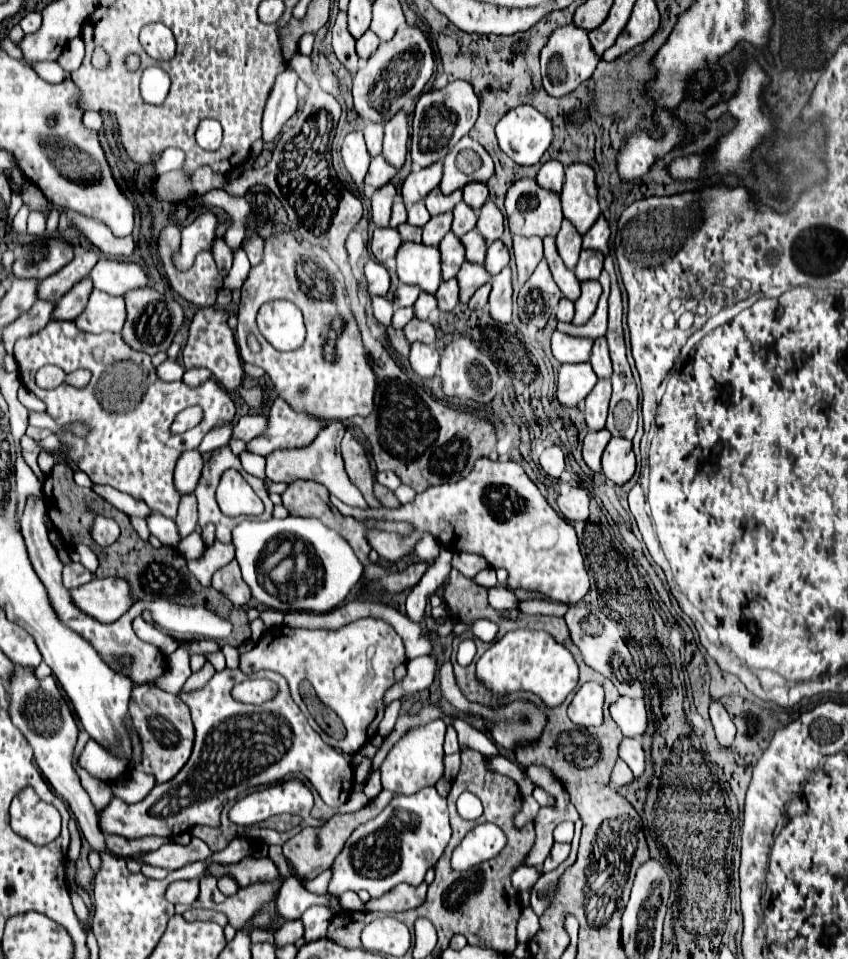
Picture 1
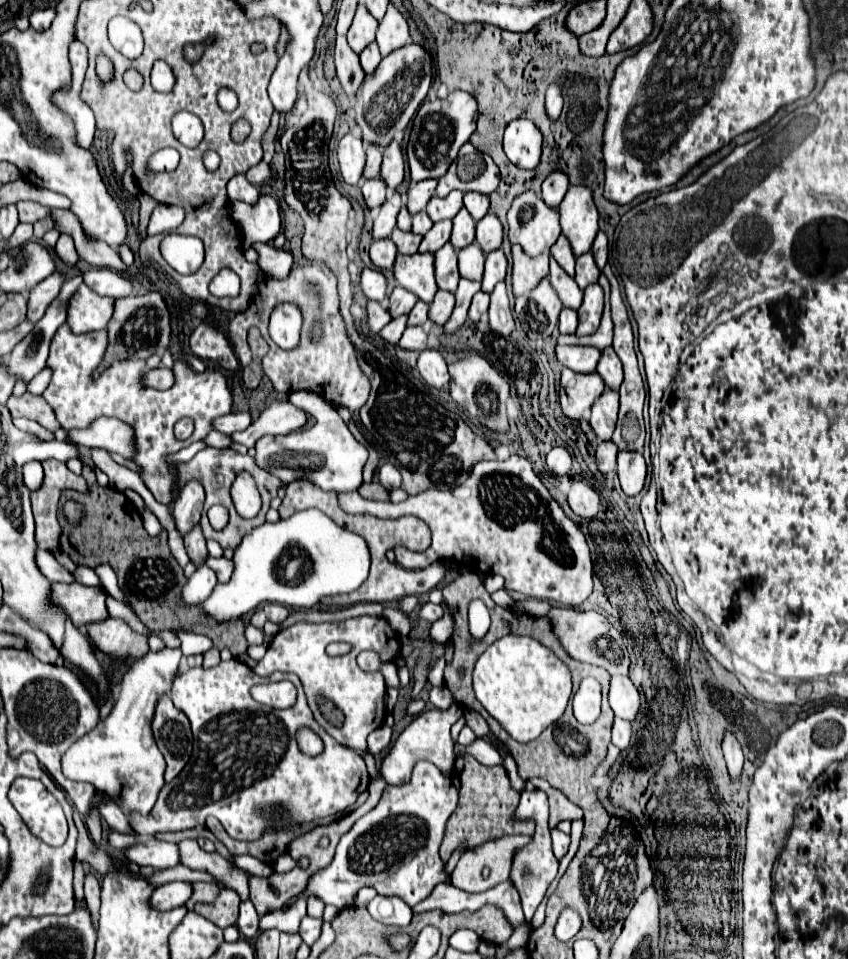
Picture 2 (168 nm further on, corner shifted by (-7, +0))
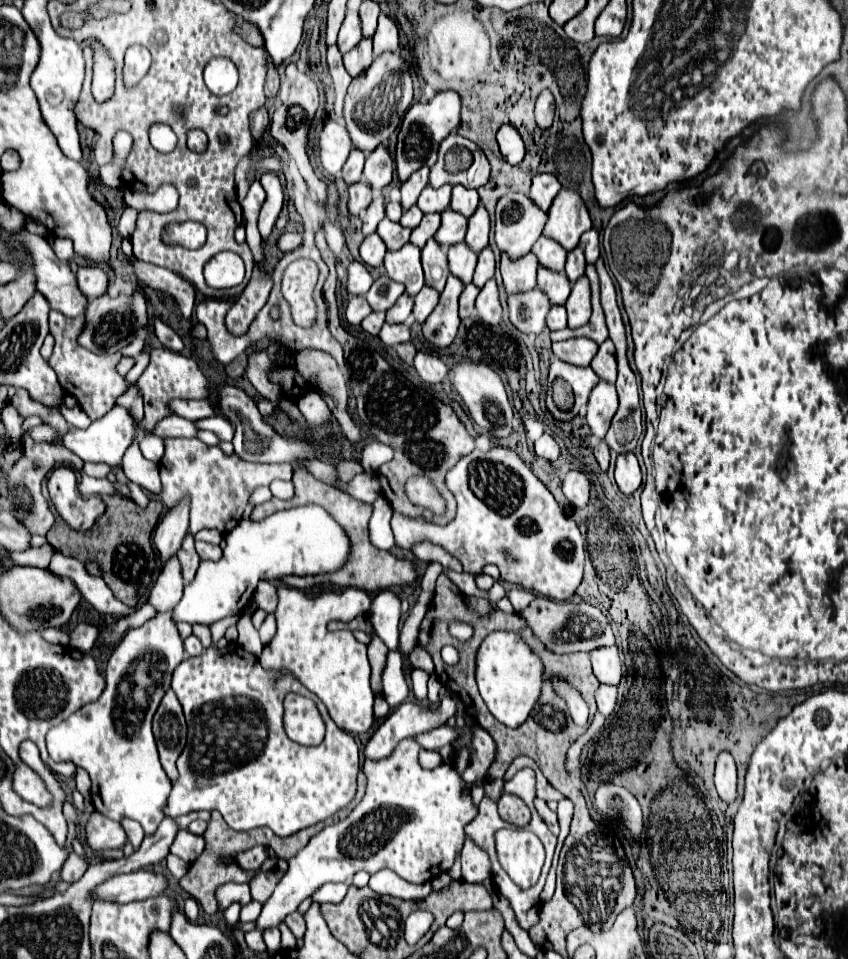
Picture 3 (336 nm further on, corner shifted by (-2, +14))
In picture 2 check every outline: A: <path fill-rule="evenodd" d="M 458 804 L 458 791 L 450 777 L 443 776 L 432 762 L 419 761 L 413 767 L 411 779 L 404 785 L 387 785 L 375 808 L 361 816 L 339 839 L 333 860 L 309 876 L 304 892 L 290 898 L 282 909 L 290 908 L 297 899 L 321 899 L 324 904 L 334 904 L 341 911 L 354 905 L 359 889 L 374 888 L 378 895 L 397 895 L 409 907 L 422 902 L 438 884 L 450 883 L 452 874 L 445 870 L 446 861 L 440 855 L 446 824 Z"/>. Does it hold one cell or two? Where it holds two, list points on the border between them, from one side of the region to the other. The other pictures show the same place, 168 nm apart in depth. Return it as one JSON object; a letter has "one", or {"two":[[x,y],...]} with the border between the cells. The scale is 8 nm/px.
{"A":"one"}

